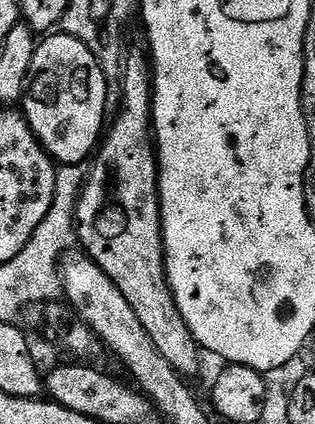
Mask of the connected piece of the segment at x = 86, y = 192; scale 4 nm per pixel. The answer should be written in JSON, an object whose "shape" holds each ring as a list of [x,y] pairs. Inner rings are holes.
{"shape":[[[132,52],[129,56],[127,53],[123,57],[122,75],[118,80],[120,113],[113,124],[111,121],[107,125],[87,165],[84,186],[80,190],[80,197],[76,199],[76,235],[78,244],[85,248],[81,249],[88,259],[94,261],[110,277],[118,290],[122,290],[122,298],[130,302],[134,314],[138,314],[138,322],[146,326],[146,334],[150,334],[154,346],[158,346],[158,354],[162,354],[162,358],[170,362],[178,375],[191,378],[200,372],[202,349],[190,334],[178,310],[164,269],[164,235],[160,229],[160,169],[156,162],[152,130],[152,69],[149,57],[141,52]]]}

